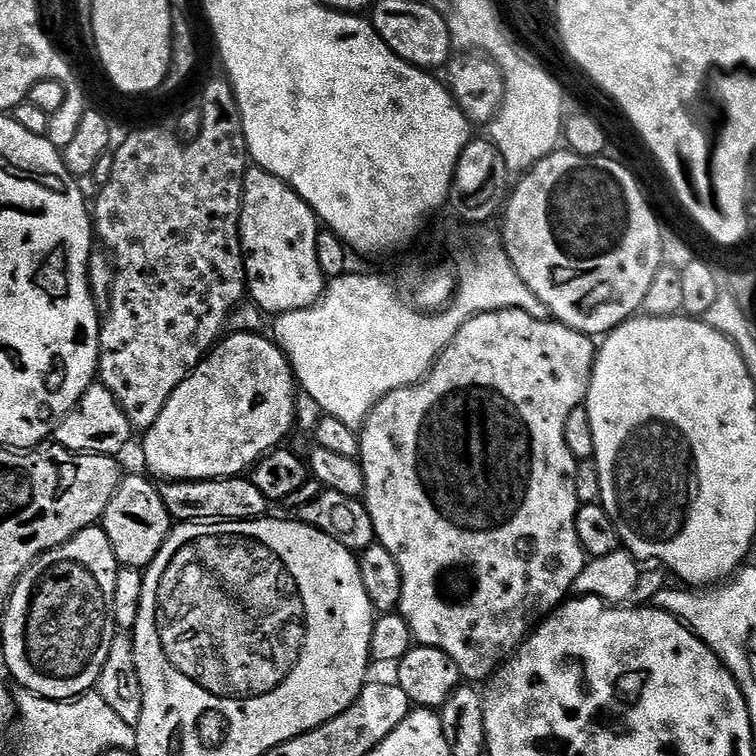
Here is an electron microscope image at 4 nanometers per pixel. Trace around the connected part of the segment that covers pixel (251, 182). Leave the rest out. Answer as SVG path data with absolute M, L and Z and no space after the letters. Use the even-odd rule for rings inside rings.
M249 167L240 207L240 244L244 248L246 292L261 313L309 308L322 295L326 277L318 264L317 233L316 213L291 186L264 168Z

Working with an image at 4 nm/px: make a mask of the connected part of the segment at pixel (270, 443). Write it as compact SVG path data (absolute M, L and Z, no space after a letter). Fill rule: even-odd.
M239 330L233 331L233 333L233 336L231 334L225 335L216 347L204 357L203 362L178 385L174 394L170 394L166 406L162 406L162 414L158 414L158 422L154 422L154 426L150 426L147 432L143 433L144 464L149 468L147 471L153 477L161 476L159 478L161 481L175 482L177 480L226 480L229 476L244 476L249 469L260 463L263 456L281 447L285 443L284 439L287 438L288 431L293 431L296 422L298 385L296 376L288 364L288 359L284 357L284 351L279 348L275 340L267 335Z

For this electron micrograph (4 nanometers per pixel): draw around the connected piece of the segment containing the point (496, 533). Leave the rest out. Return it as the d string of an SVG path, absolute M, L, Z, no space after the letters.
M517 308L483 312L470 317L459 328L458 334L444 347L439 359L420 381L384 396L359 429L358 459L364 475L362 499L374 524L377 543L386 546L386 550L394 554L394 562L402 574L398 614L408 624L413 641L426 648L442 650L442 654L449 656L454 666L458 666L465 681L487 681L524 643L529 633L569 599L576 587L578 574L582 574L586 553L578 542L576 512L581 504L574 494L574 474L578 461L566 446L566 418L570 418L570 410L581 407L588 399L597 351L593 337L551 319L530 318L530 314Z

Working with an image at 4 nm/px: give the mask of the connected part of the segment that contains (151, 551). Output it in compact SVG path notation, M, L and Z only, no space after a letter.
M125 475L121 479L118 490L114 490L114 498L110 498L110 506L106 506L102 521L106 538L110 538L110 546L116 555L117 565L141 570L155 562L156 555L163 550L168 536L170 540L174 528L172 515L166 510L159 487L155 483L152 485L153 481L147 475L144 476Z

